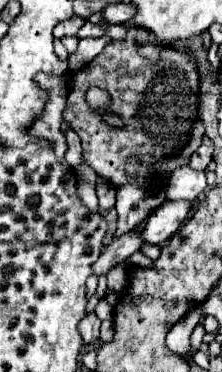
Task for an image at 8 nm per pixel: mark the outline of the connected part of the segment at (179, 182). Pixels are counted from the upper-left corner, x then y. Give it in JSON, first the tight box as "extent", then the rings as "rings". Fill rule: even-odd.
{"extent":[166,165,206,202],"rings":[[[188,165],[176,168],[169,178],[166,197],[169,200],[188,200],[193,202],[206,188],[204,174],[196,172]]]}

